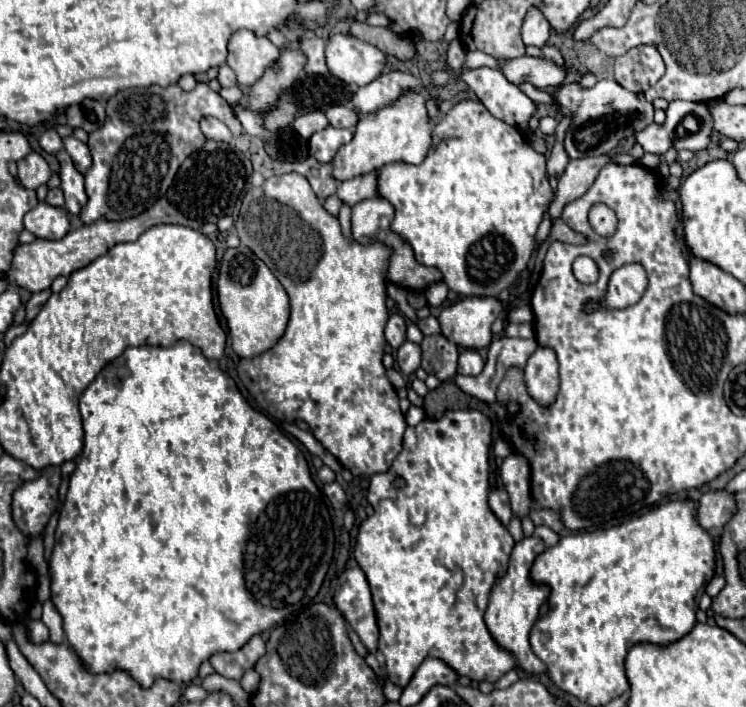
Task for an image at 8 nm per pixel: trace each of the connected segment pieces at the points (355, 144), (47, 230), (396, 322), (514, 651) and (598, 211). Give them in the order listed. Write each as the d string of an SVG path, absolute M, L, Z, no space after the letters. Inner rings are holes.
M407 92L389 106L373 114L367 114L359 120L353 140L345 144L331 162L333 166L331 176L341 184L345 180L375 172L387 164L395 162L421 164L429 146L431 146L431 122L427 118L425 98L421 94Z
M39 202L25 214L25 228L37 238L59 240L69 232L69 218L63 208Z
M393 314L385 326L385 338L393 350L397 350L405 342L405 318Z
M523 538L521 542L515 544L513 552L511 552L511 560L509 560L509 568L507 574L503 578L497 580L491 598L489 598L489 606L485 610L485 624L493 636L493 640L499 644L499 648L507 650L517 666L521 670L525 670L527 674L539 676L545 672L545 664L531 652L529 646L529 630L537 620L539 614L539 606L543 604L543 600L549 596L549 588L547 586L537 586L531 582L529 578L529 568L535 560L535 556L539 556L545 550L543 540L539 538Z
M595 204L591 208L591 226L601 236L611 236L615 232L615 214L605 204ZM611 220L611 222L609 222ZM605 222L605 224L603 224ZM609 224L609 228L605 228Z

